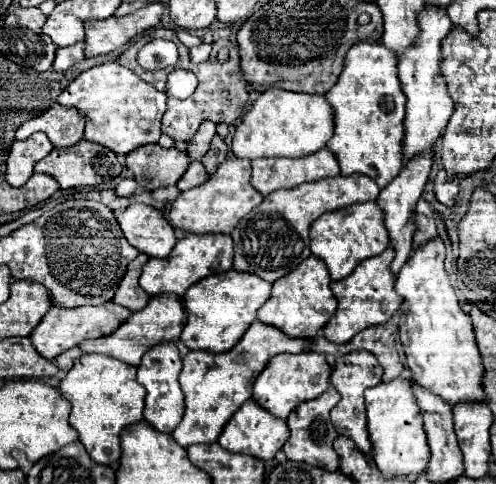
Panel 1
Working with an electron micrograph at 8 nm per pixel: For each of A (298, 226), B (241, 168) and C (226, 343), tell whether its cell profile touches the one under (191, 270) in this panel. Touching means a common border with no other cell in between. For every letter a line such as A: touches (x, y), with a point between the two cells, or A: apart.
A: touches (233, 250)
B: touches (207, 233)
C: touches (203, 278)

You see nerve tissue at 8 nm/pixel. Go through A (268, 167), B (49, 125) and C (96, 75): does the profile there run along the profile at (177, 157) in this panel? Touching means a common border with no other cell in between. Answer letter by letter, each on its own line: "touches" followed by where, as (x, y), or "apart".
A: apart
B: apart
C: touches (141, 146)

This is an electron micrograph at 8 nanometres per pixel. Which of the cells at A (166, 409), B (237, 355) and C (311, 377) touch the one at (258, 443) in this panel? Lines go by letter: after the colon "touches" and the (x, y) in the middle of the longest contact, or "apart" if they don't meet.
A: apart
B: touches (231, 416)
C: touches (266, 409)

